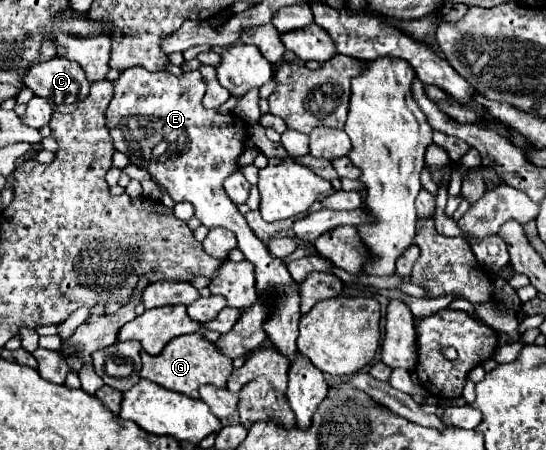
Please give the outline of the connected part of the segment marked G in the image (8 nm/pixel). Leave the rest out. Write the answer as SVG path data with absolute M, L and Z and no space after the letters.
M191 333L191 335L179 335L173 341L167 343L167 347L159 355L147 355L141 351L143 359L143 369L141 377L149 379L165 389L171 389L175 393L183 393L191 399L197 397L197 389L201 385L215 385L215 387L225 387L227 379L233 373L233 363L227 355L223 355L211 341L207 341L201 333Z

